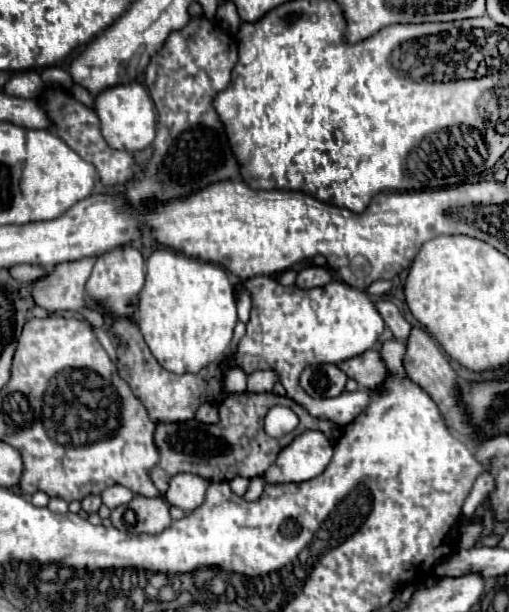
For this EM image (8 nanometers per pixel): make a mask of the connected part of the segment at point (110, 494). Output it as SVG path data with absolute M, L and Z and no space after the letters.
M109 486L109 488L103 490L101 498L103 498L103 504L113 510L113 508L117 508L117 506L127 504L127 502L133 498L133 494L131 494L129 490L125 490L123 486Z

